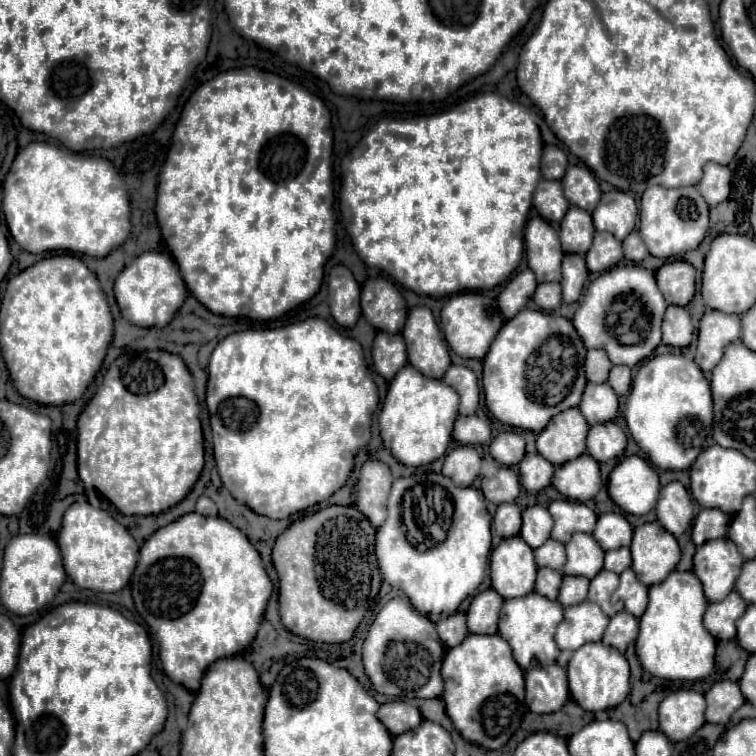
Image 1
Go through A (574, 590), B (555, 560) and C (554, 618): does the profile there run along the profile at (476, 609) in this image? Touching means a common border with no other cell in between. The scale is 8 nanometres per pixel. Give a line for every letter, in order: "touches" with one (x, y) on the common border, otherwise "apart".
A: apart
B: apart
C: touches (498, 615)

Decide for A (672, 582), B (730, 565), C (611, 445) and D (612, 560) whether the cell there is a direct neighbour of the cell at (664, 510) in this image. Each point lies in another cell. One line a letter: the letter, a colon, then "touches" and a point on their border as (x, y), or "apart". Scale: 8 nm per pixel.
A: apart
B: apart
C: apart
D: apart

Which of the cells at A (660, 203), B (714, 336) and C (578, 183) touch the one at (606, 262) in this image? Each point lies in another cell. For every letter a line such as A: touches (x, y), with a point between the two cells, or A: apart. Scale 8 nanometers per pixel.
A: apart
B: apart
C: apart

